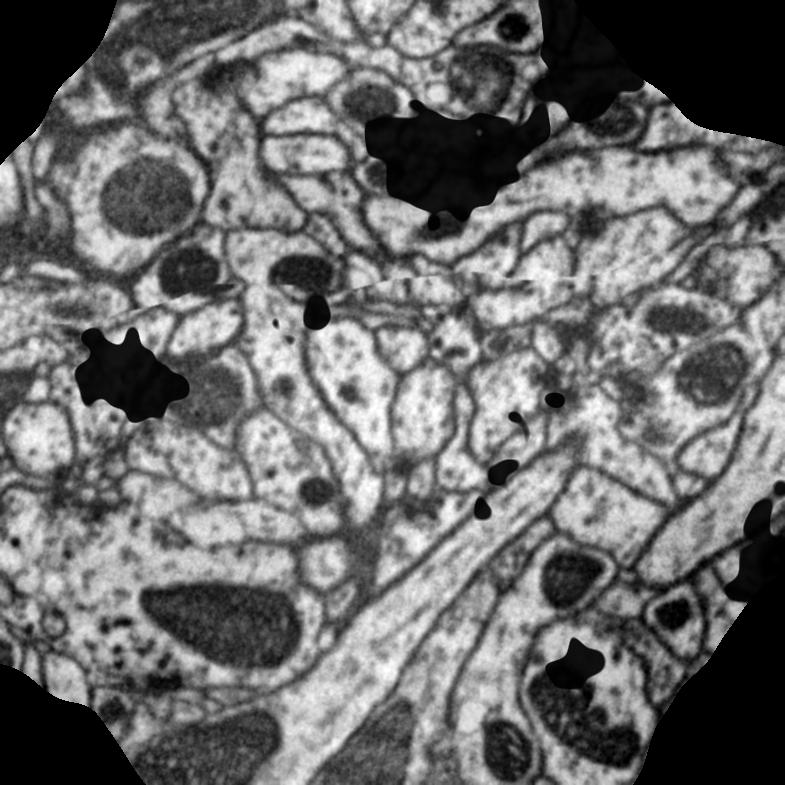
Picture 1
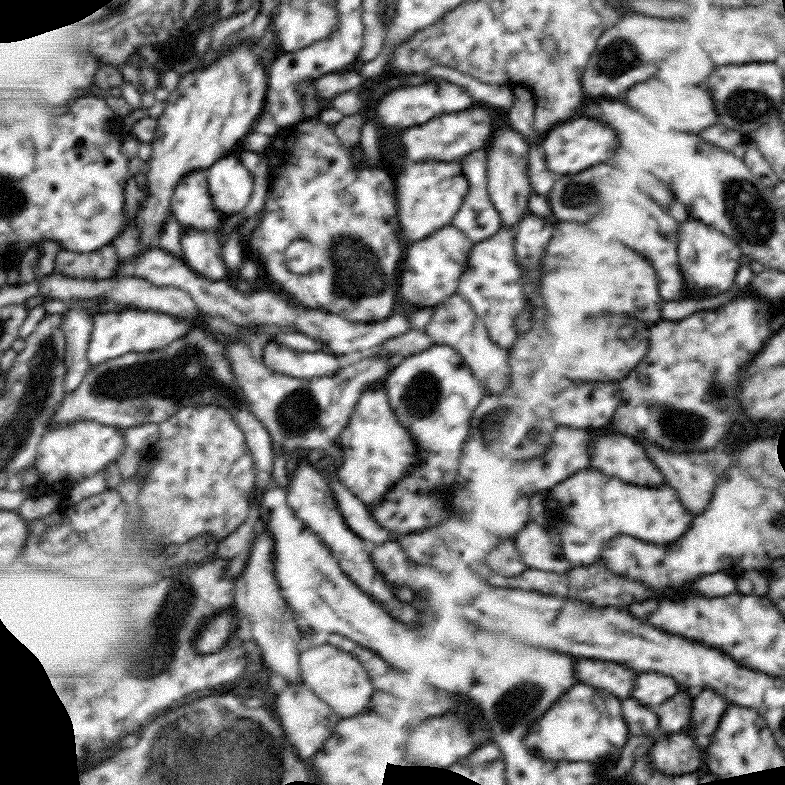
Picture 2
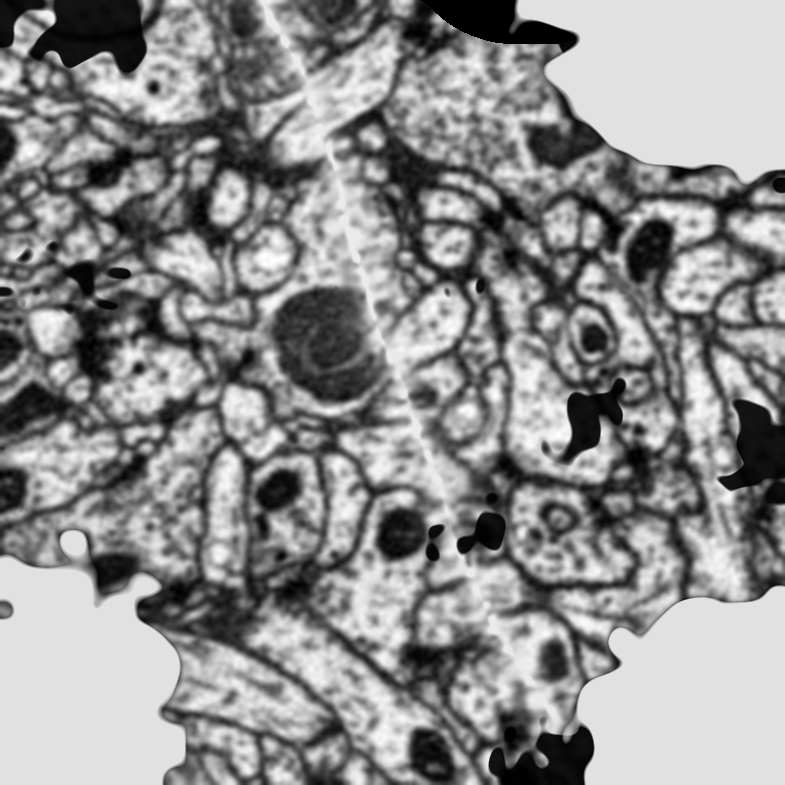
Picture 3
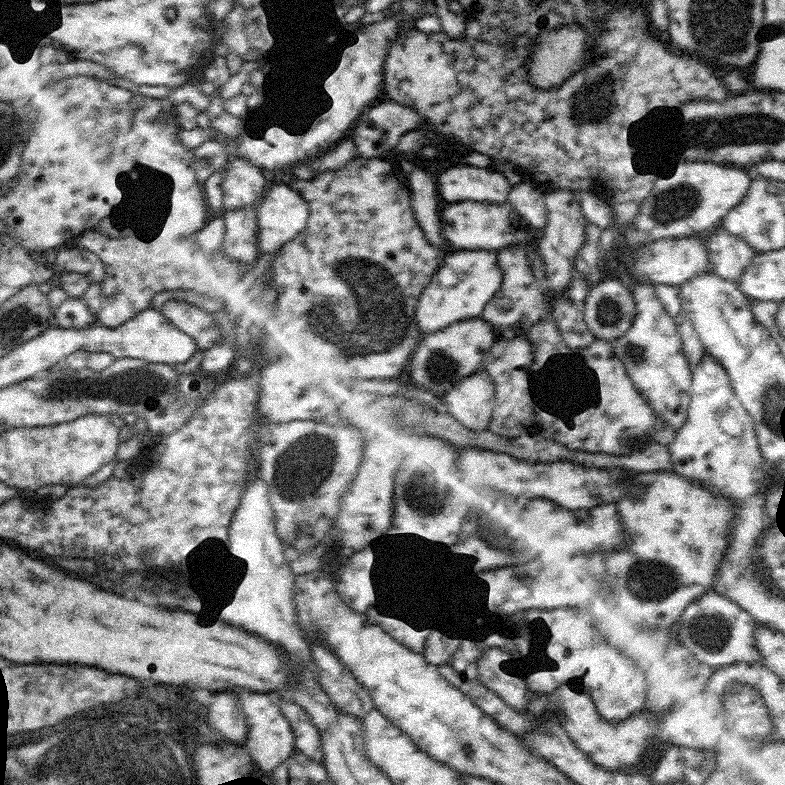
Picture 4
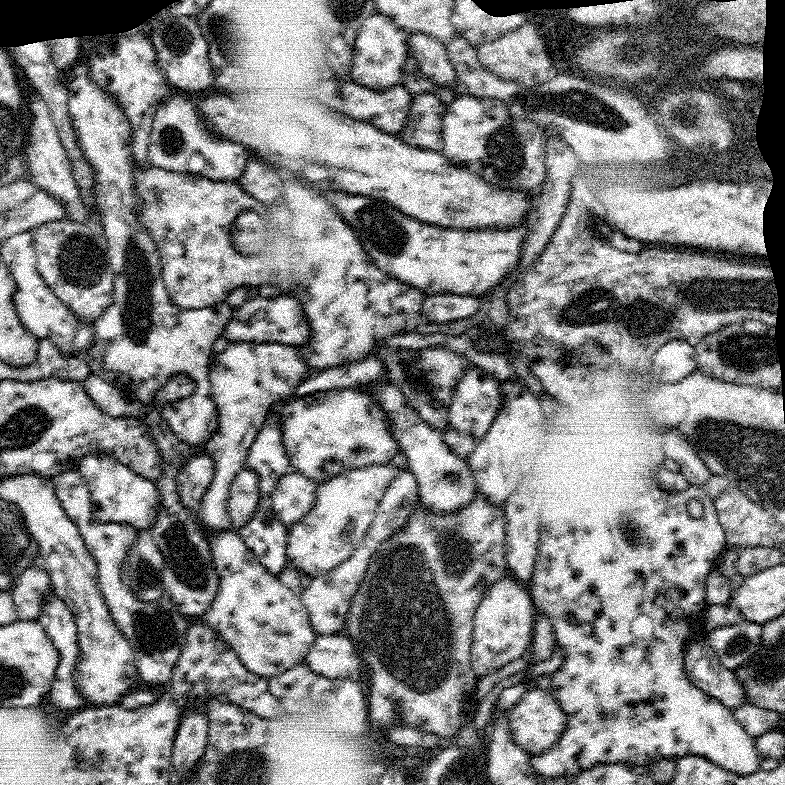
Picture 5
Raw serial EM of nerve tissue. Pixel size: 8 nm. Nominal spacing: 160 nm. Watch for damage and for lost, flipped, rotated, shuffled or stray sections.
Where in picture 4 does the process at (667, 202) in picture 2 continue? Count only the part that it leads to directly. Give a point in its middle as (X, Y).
(609, 308)

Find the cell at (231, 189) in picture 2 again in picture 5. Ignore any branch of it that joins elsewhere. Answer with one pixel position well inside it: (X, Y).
(503, 629)

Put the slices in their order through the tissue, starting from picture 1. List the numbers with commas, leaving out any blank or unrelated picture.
1, 5, 3, 4, 2

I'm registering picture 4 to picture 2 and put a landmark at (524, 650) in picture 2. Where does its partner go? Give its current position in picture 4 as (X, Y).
(451, 761)

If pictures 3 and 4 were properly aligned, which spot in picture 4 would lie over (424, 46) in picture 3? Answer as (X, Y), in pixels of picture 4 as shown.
(432, 25)

